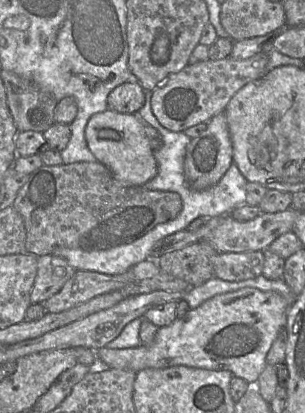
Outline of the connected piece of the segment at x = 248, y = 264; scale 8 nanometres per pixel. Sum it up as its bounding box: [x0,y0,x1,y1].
[213,251,264,281]

